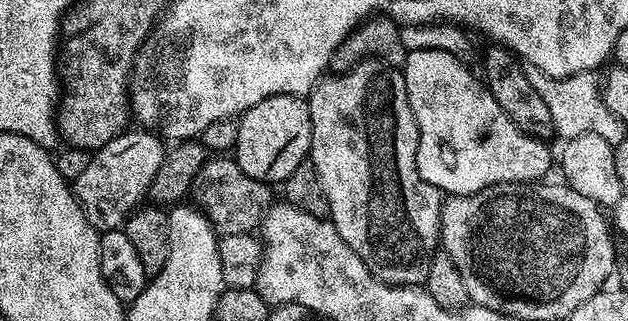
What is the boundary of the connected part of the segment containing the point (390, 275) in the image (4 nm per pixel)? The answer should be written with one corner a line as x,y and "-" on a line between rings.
367,58
364,62
355,64
349,70
330,73
322,77
321,81
309,91
307,95
309,111
311,112
311,144
309,145
309,158
313,166
319,172
319,180
323,184
323,192
329,201
329,218
333,227
343,236
343,240
367,264
367,268
379,280
383,280
392,286
421,286
425,277
429,274
431,260
438,253
441,241
441,208
443,195
431,184
419,176
417,167
417,145
419,144
419,132
417,121
411,112
411,104
407,100
407,88
405,87
405,75
398,67
388,66
377,58

